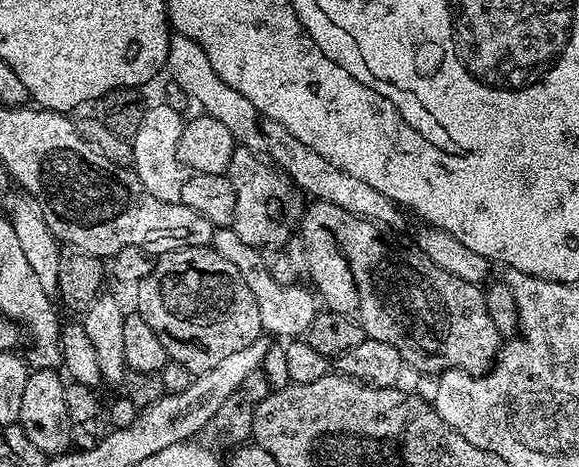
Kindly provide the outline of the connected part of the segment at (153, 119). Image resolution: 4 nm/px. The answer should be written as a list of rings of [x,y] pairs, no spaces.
[[[163,102],[157,107],[149,106],[142,117],[142,125],[138,125],[138,133],[130,140],[132,145],[132,167],[142,181],[146,193],[154,193],[158,201],[179,203],[182,197],[182,185],[186,178],[186,169],[180,164],[178,157],[178,137],[182,137],[185,116],[170,109]]]

